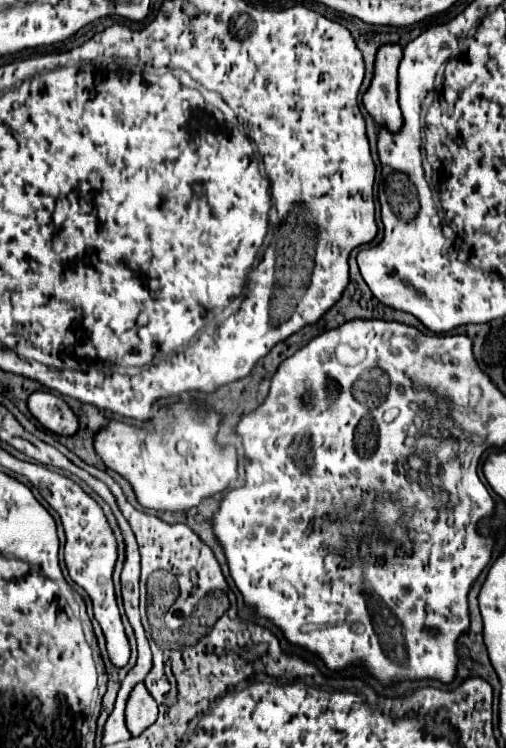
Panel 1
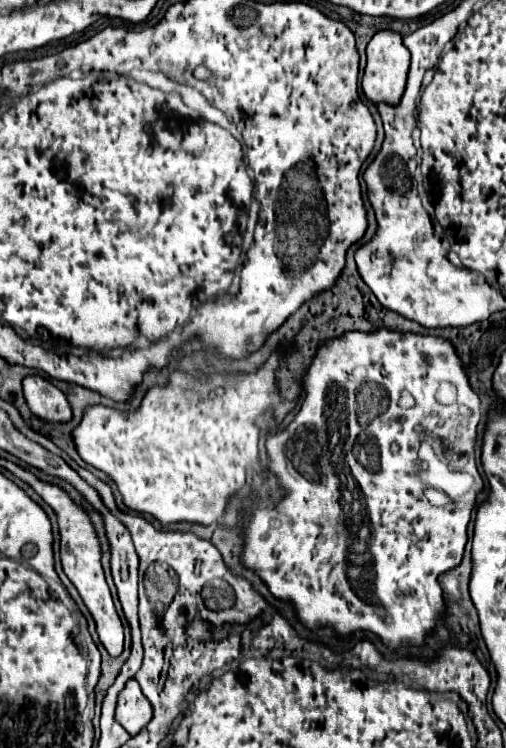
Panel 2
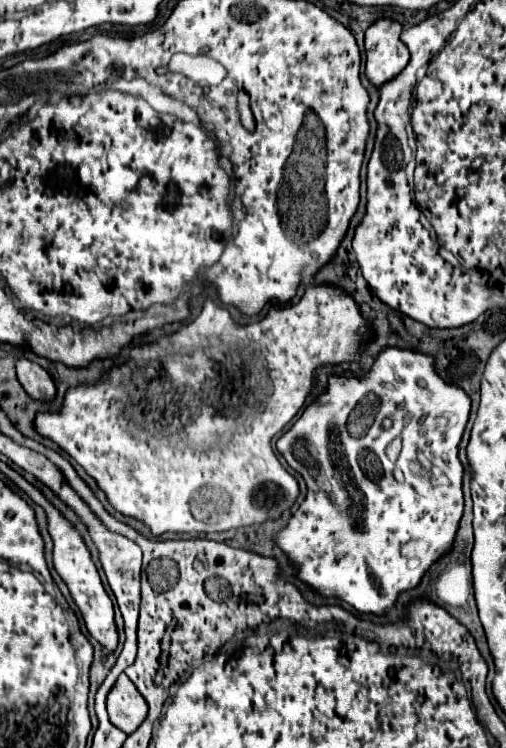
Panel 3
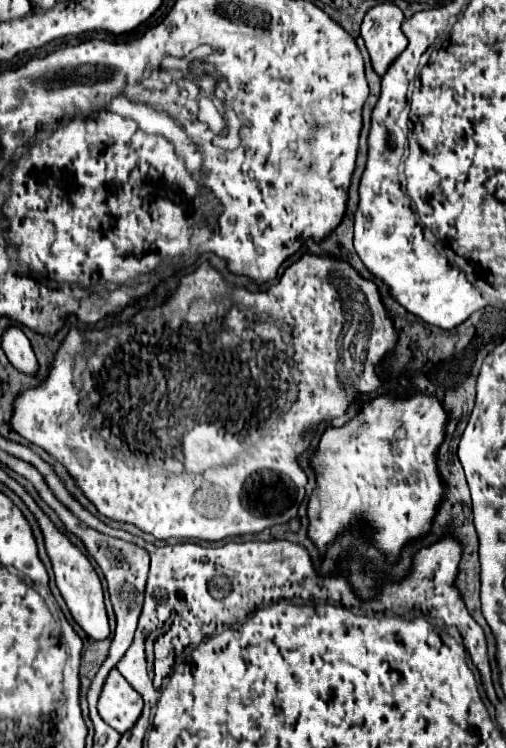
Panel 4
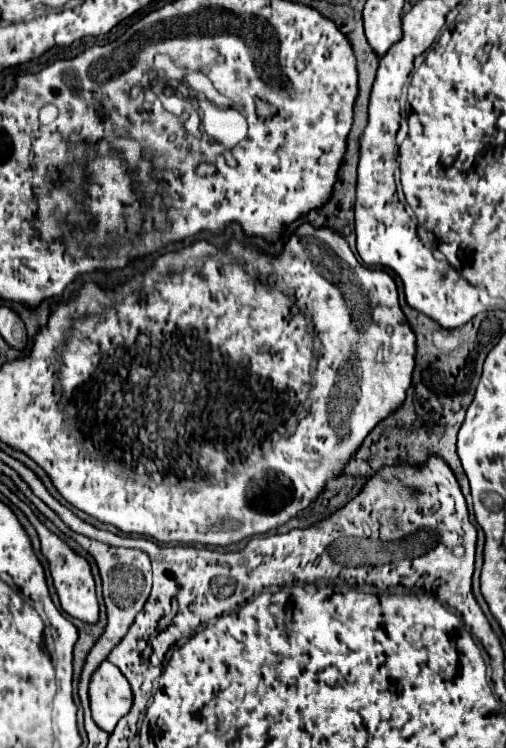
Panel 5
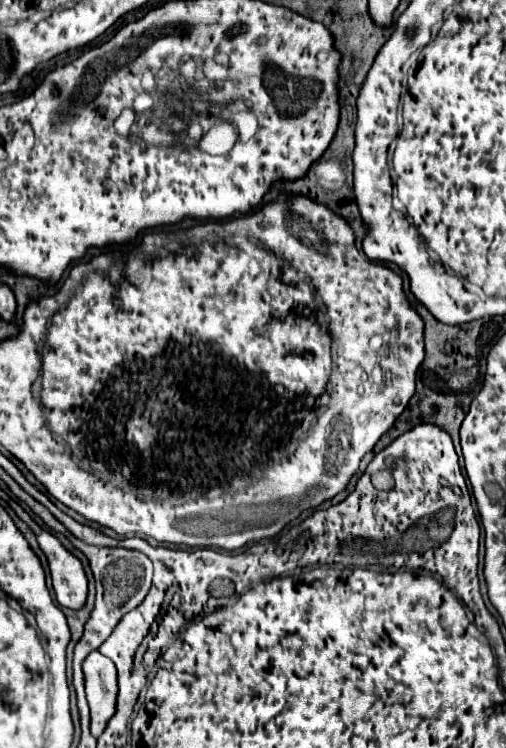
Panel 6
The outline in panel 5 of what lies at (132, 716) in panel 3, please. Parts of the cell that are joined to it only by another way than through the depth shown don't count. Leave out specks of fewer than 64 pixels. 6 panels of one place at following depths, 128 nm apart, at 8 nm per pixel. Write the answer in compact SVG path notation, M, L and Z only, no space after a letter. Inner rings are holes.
M104 660L90 678L90 710L92 720L104 732L112 732L122 716L128 714L132 706L132 690L122 672Z

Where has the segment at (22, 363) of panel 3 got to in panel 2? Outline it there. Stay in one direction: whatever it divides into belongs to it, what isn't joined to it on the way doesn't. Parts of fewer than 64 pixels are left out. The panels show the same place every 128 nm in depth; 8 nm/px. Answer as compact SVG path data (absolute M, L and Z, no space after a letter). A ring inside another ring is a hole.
M30 374L22 380L24 398L28 408L44 420L50 422L68 422L72 418L72 410L68 406L66 396L46 378L38 374Z

